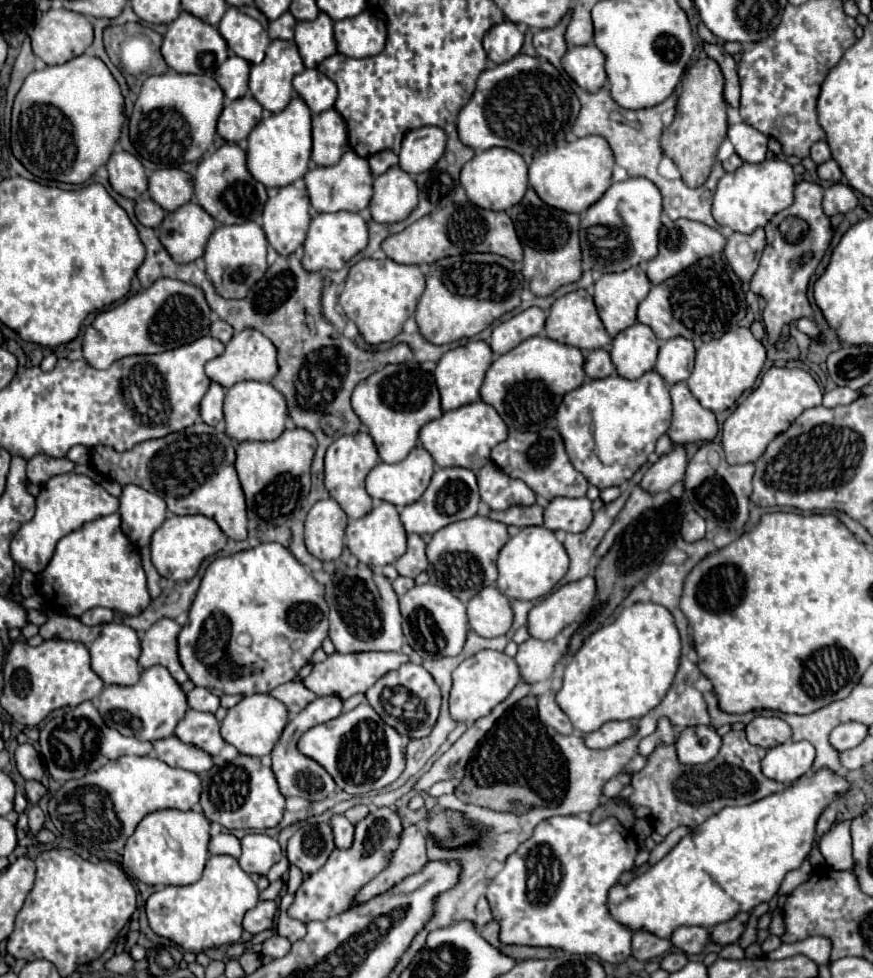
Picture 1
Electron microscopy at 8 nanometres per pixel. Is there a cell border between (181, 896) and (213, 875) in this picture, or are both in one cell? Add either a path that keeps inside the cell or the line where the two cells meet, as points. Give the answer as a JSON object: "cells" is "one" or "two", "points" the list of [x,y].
{"cells":"one","points":[[185,894]]}

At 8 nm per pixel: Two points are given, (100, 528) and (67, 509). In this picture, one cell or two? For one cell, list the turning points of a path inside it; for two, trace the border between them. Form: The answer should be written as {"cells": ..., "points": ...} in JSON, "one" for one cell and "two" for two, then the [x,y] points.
{"cells":"two","points":[[38,575],[51,562],[57,543],[63,537],[80,529],[85,523],[118,512]]}

